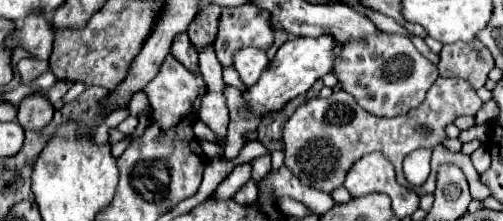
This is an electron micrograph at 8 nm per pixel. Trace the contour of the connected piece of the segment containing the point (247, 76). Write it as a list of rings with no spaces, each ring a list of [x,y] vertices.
[[[242,48],[234,54],[234,68],[246,86],[256,84],[256,78],[260,78],[260,72],[268,66],[268,62],[266,52],[258,48]]]

